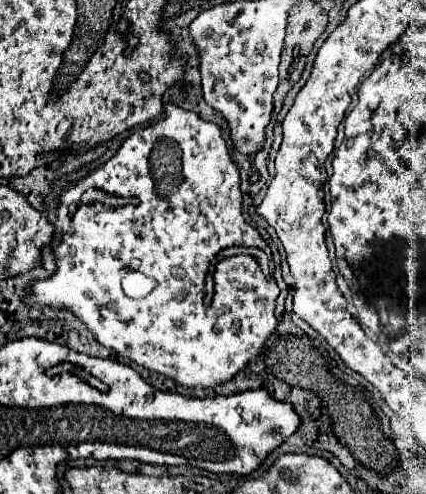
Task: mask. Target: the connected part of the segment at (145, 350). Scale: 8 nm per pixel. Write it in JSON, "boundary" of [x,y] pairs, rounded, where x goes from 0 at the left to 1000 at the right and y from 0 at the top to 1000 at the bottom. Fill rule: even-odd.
{"boundary":[[[392,206],[383,235],[317,263],[261,324],[148,381],[134,437],[146,425],[138,445],[153,453],[153,470],[148,490],[124,502],[134,547],[110,567],[77,567],[49,607],[63,619],[162,628],[223,676],[232,696],[434,785],[528,777],[613,721],[622,692],[650,664],[643,632],[655,583],[641,563],[617,559],[599,518],[556,514],[514,526],[500,555],[500,607],[491,619],[477,611],[491,534],[533,494],[580,494],[636,510],[608,470],[570,445],[566,409],[561,340],[542,320],[519,259],[472,243],[458,227]],[[204,381],[237,381],[256,393],[317,405],[298,405],[298,417],[246,417],[232,409],[195,417],[190,399]]]}

